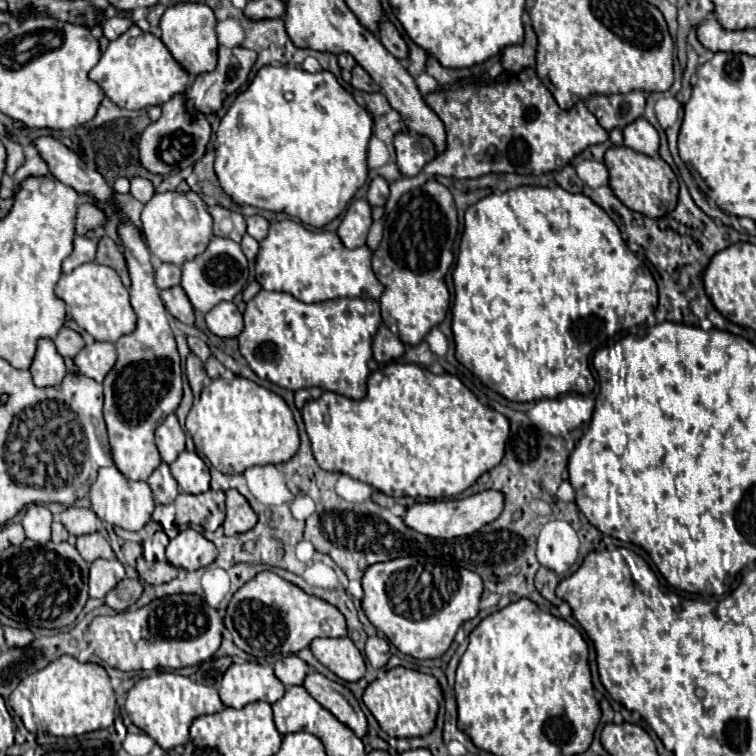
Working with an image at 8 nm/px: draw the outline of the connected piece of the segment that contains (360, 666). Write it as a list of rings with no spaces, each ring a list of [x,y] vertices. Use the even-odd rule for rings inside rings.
[[[314,639],[310,643],[314,657],[344,681],[358,681],[364,677],[364,657],[348,639]]]

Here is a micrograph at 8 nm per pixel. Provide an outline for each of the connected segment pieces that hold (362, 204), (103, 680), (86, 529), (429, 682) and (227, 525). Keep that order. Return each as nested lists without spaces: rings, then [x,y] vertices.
[[[358,199],[358,201],[350,203],[350,207],[348,207],[344,219],[340,221],[338,231],[336,231],[340,241],[344,243],[344,247],[356,249],[366,243],[366,235],[372,225],[370,213],[372,213],[372,209],[366,199]]]
[[[62,655],[44,669],[24,677],[12,691],[8,703],[30,733],[48,731],[56,737],[74,737],[110,727],[116,715],[116,697],[104,667],[96,663],[80,663],[70,655]]]
[[[68,507],[68,509],[64,509],[60,513],[60,521],[68,529],[70,535],[76,535],[78,537],[78,535],[94,533],[96,531],[98,517],[88,507]]]
[[[394,667],[366,687],[362,701],[390,737],[422,737],[434,729],[436,713],[442,701],[442,689],[434,675]]]
[[[226,491],[226,521],[224,521],[224,533],[226,536],[234,536],[236,533],[246,533],[256,525],[258,517],[248,505],[248,501],[236,491]]]

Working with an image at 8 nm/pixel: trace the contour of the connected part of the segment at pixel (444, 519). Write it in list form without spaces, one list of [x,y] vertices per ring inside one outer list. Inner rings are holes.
[[[482,491],[476,495],[470,495],[466,499],[444,499],[414,503],[404,513],[404,523],[428,537],[438,539],[454,539],[460,535],[470,535],[478,531],[482,525],[494,521],[504,509],[504,497],[496,491]]]

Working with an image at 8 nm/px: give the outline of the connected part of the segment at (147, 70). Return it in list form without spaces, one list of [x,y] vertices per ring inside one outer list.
[[[132,25],[124,35],[110,41],[102,59],[90,71],[90,79],[100,83],[106,97],[122,109],[144,109],[170,101],[174,95],[184,93],[192,83],[190,73],[172,57],[168,47],[152,33],[140,31]]]

